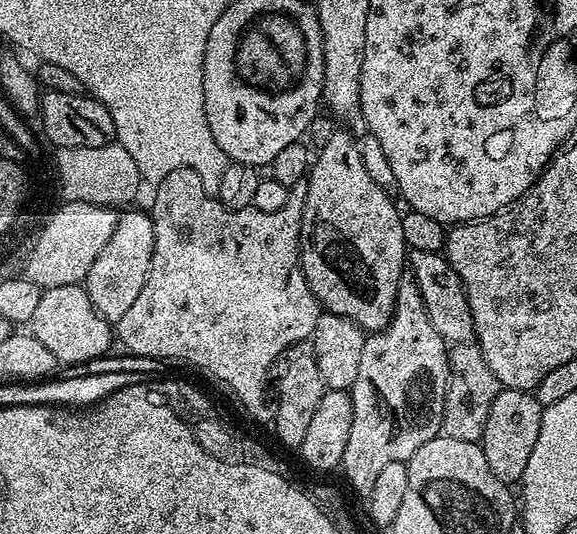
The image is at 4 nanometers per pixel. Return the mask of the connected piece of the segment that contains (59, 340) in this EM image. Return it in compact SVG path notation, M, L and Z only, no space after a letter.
M47 288L39 301L39 307L33 312L29 323L30 333L55 354L60 364L88 362L94 358L102 358L108 353L113 342L112 323L103 321L95 312L93 300L87 298L83 288Z

